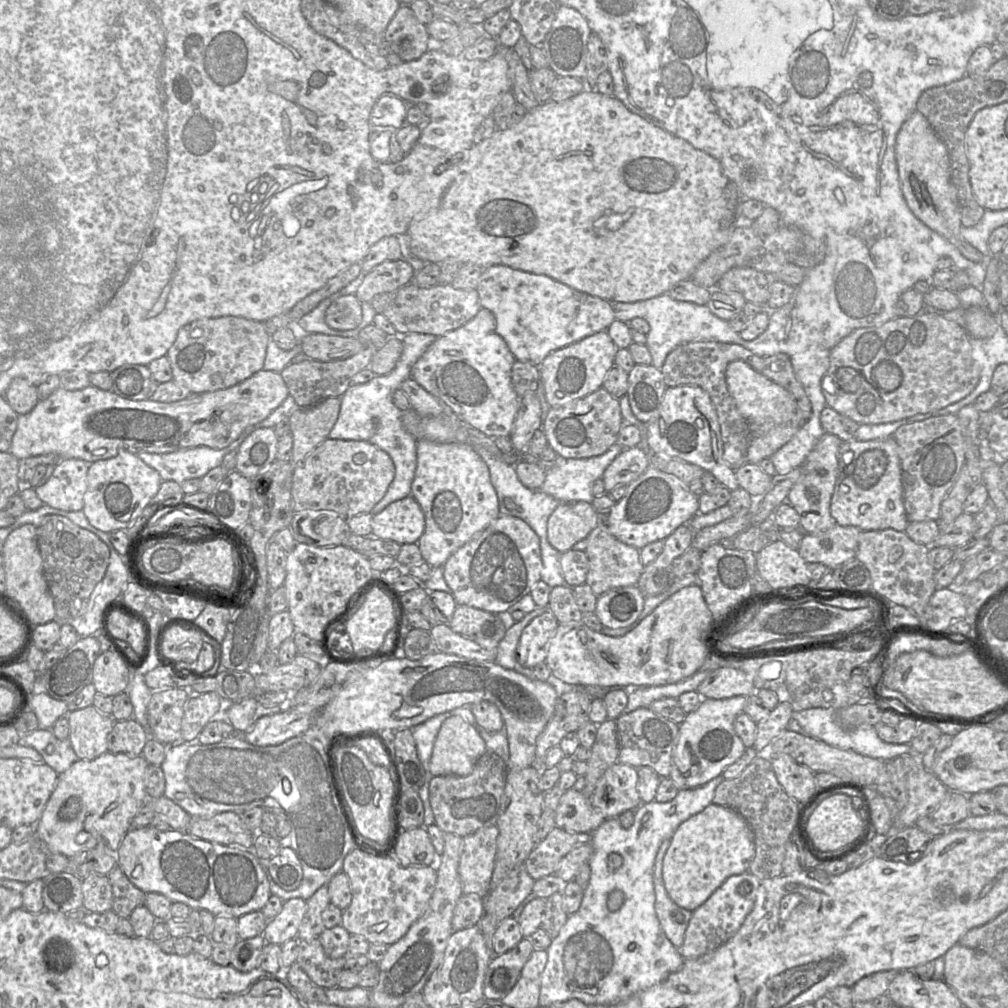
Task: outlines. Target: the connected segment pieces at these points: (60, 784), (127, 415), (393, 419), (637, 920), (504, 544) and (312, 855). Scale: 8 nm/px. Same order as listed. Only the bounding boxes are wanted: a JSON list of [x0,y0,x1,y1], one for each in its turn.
[[35,752,148,859],[9,369,288,463],[328,333,437,516],[539,775,723,1007],[442,515,541,614],[160,724,353,902]]

